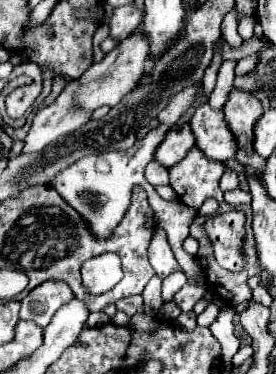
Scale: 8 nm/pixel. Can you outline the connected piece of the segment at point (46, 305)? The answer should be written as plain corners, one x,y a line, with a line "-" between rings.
46,281
32,289
24,299
22,299
22,309
20,309
20,319
24,321
34,321
40,327
46,327
54,313
70,303
74,293
66,283
54,283

